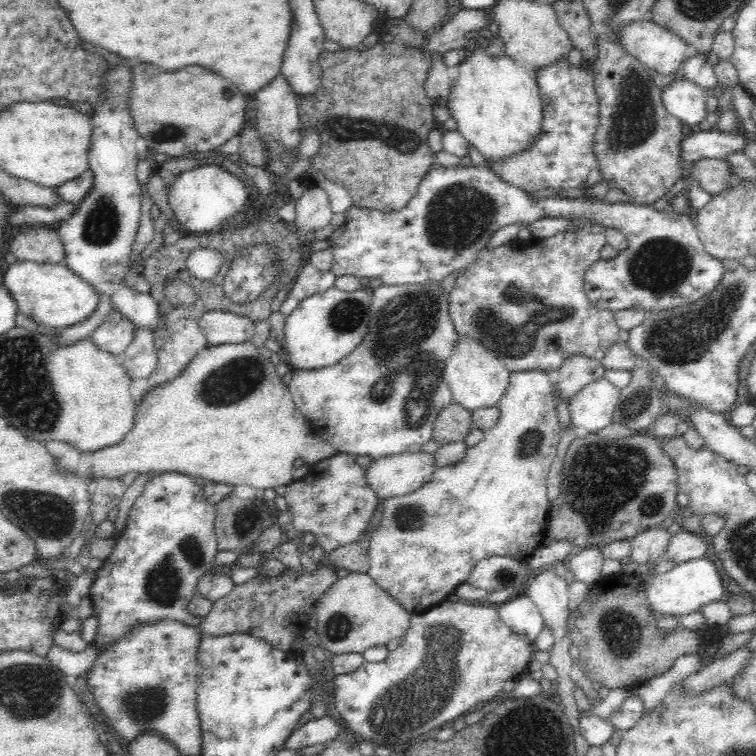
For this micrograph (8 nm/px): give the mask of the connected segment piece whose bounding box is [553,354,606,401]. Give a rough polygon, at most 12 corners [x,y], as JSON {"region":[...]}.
{"region":[[572,354],[556,372],[555,396],[568,401],[605,366]]}

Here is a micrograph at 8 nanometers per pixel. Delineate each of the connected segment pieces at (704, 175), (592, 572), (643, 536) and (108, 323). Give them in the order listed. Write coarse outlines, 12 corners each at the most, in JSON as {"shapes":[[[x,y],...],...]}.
{"shapes":[[[704,158],[686,175],[708,195],[729,188],[728,162]],[[598,546],[578,548],[565,561],[591,589],[601,577]],[[664,525],[631,537],[627,559],[662,558],[670,536]],[[111,311],[90,338],[117,357],[132,342],[132,321]]]}

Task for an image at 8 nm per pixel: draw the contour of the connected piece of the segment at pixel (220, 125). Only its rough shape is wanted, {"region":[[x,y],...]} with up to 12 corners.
{"region":[[202,68],[132,72],[149,153],[211,154],[244,128],[246,96]]}

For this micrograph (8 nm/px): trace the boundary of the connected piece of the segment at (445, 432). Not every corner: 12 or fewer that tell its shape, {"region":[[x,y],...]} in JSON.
{"region":[[450,403],[433,424],[438,444],[462,442],[471,412]]}

